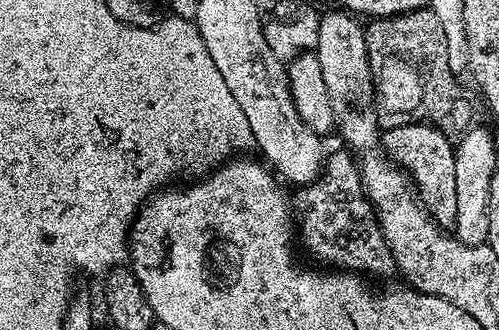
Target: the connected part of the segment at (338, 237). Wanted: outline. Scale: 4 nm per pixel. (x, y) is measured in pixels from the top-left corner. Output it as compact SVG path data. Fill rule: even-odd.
M340 149L324 160L321 173L291 199L295 235L313 259L329 269L360 273L365 277L394 274L393 254L377 224L375 208L361 187L359 163L348 150Z

